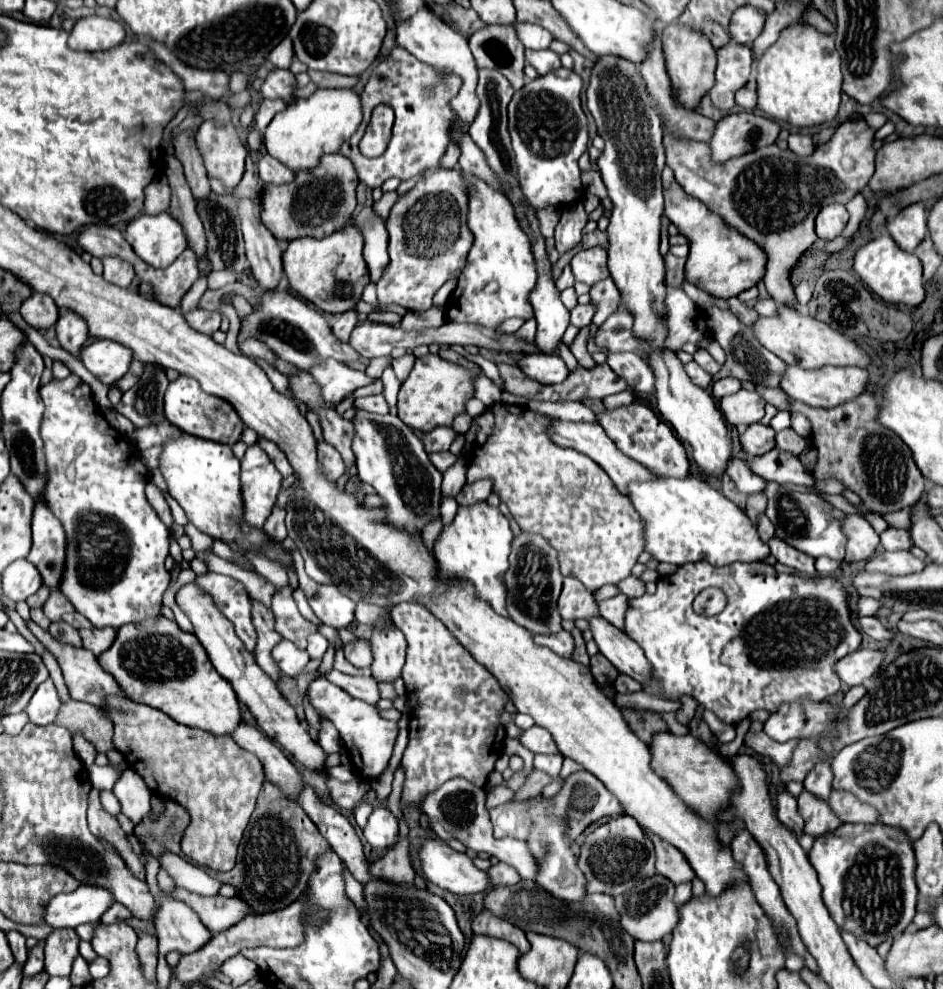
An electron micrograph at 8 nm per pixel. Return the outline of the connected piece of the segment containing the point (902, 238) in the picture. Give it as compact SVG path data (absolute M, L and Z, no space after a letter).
M923 203L901 209L899 217L893 217L889 221L887 233L899 245L899 249L911 253L927 235L927 213L923 209Z

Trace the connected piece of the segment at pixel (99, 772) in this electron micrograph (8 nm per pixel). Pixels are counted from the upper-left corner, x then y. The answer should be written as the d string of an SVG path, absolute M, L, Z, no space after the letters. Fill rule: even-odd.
M91 765L89 767L89 779L91 779L93 787L97 787L97 789L113 789L113 785L117 783L119 777L121 777L121 773L115 771L111 765L105 765L105 767Z

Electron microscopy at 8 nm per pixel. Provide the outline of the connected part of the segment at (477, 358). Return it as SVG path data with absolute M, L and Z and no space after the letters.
M451 345L450 348L454 351L457 351L457 353L459 353L460 355L463 355L463 357L465 357L469 361L480 366L480 368L483 369L482 371L484 372L484 374L503 391L503 381L499 375L498 367L494 362L485 359L479 354L470 354L465 350L463 346L460 345Z

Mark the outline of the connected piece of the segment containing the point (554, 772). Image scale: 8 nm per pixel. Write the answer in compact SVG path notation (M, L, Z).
M553 753L553 755L535 755L535 769L541 769L545 773L551 773L553 779L559 777L559 771L561 771L561 763L563 763L563 755L561 753Z

